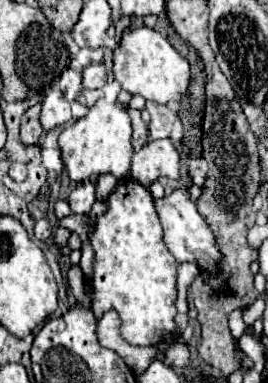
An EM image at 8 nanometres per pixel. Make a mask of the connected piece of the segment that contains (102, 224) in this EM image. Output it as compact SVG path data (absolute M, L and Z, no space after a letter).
M132 177L118 181L116 189L106 199L108 211L96 219L90 229L90 245L94 249L94 277L92 277L92 311L100 319L108 309L118 311L122 321L122 337L130 345L156 345L162 339L174 337L176 315L176 261L162 241L162 225L154 209L154 199L144 185L138 185Z

